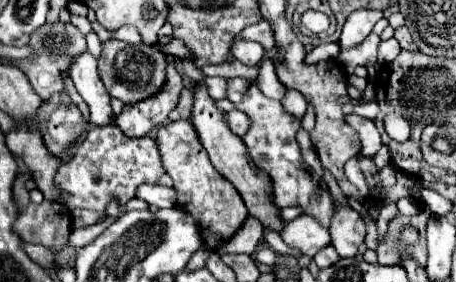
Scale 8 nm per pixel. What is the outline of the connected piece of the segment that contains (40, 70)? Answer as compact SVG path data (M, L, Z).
M45 23L43 29L37 29L37 33L33 33L31 37L31 43L29 43L35 53L37 53L37 61L33 63L21 63L19 69L23 69L23 73L29 77L31 81L31 87L33 91L41 97L41 101L49 101L55 93L61 93L63 91L63 77L59 75L61 71L69 69L73 57L77 57L77 53L83 53L87 51L87 45L85 45L85 35L81 35L77 31L77 27L73 27L71 23L55 23L55 25L49 25Z

